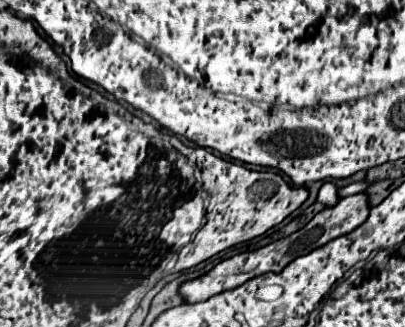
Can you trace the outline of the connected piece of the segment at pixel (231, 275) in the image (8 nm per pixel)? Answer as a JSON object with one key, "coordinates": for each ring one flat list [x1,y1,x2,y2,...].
{"coordinates":[[356,193,356,195,350,195,350,197,342,197,334,207,326,207,324,211,316,213,312,217,312,221,306,223,300,231,296,231,296,233,292,233,288,237,282,237,278,241,272,241,270,245,266,245,262,249,238,253,238,255,234,255,230,259,220,261,206,275,196,277,196,279,190,279,190,281,184,281,180,285,180,289,178,289,178,293,182,295,184,303,198,303,198,301,206,301,212,295,218,295,218,293,222,293,226,289,234,289,234,287,242,285,244,281,248,281,250,277,264,275,268,271,274,271,276,273,276,271,284,269,294,257,306,255,310,251,326,245,328,241,332,241,336,237,342,237,342,235,354,231,358,225,362,225,368,219,368,211,370,211,370,205,368,205,368,195,366,193]]}

